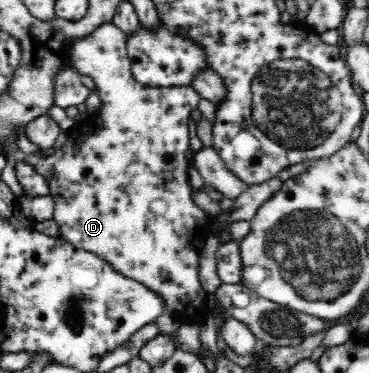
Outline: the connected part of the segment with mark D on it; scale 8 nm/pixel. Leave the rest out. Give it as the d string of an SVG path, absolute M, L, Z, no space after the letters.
M104 23L98 25L90 35L84 37L76 37L68 43L68 51L66 51L66 59L68 63L74 66L78 73L89 74L97 85L97 93L101 97L101 113L98 115L88 115L75 125L69 132L65 147L55 149L54 154L44 155L43 150L32 152L25 155L22 159L24 164L30 166L32 170L36 170L40 177L48 182L48 194L52 196L55 207L53 211L53 219L59 227L59 236L69 241L74 247L94 253L100 259L108 262L115 270L122 275L131 277L152 291L159 293L165 303L165 309L171 315L174 315L182 325L198 325L204 314L209 313L208 304L206 304L206 291L200 286L198 280L198 269L203 244L211 235L210 225L212 225L212 216L207 215L198 208L192 201L191 185L188 176L188 164L186 158L186 150L189 149L188 140L192 133L192 111L197 108L198 101L201 97L194 88L184 85L174 85L165 88L154 88L138 83L132 76L130 58L127 54L126 34L114 23Z

